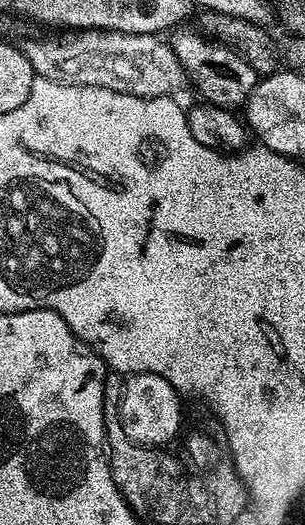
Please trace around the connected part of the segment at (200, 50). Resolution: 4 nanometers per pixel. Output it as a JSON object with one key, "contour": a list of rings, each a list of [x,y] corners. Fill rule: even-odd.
{"contour":[[[197,31],[173,33],[172,47],[176,58],[180,58],[180,66],[184,66],[189,83],[199,92],[201,99],[207,104],[215,104],[221,108],[238,110],[245,105],[246,100],[252,94],[252,90],[258,85],[259,74],[252,70],[244,58],[240,58],[230,48],[218,43],[217,40],[203,36]]]}

